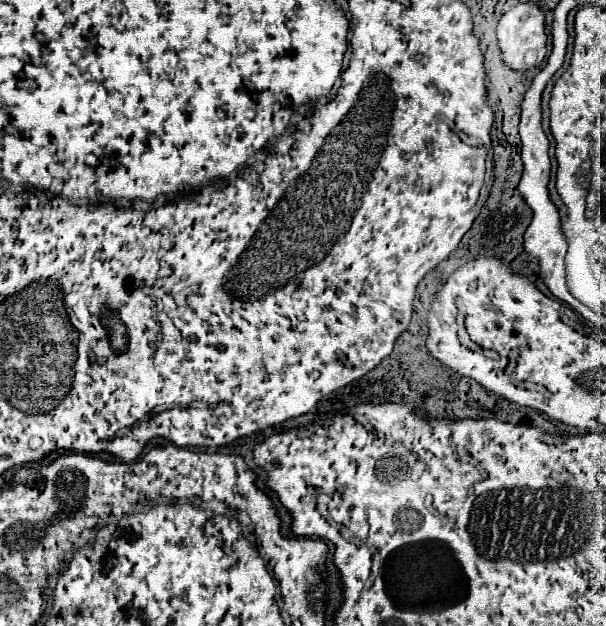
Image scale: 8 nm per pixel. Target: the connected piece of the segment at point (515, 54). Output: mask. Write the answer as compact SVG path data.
M518 3L506 15L502 15L496 31L498 31L498 45L502 53L502 61L512 71L528 71L542 65L546 57L546 31L544 31L544 13L534 3Z

